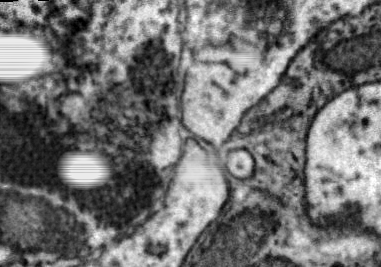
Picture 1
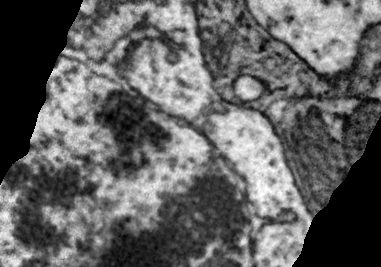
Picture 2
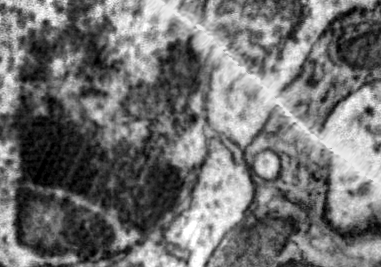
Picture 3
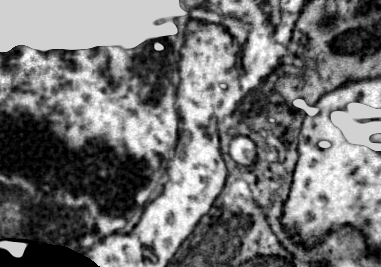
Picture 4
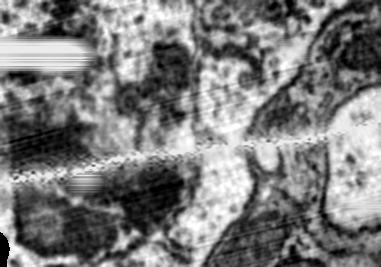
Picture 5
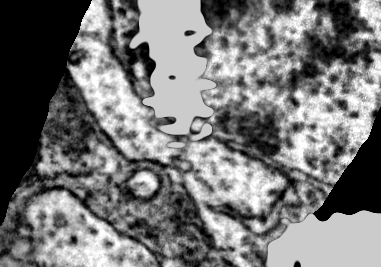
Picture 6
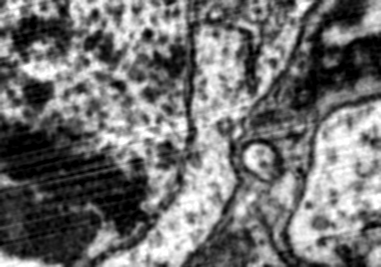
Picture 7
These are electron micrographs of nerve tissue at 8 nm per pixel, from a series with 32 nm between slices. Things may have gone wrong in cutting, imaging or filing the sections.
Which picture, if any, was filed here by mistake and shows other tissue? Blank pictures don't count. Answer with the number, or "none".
none

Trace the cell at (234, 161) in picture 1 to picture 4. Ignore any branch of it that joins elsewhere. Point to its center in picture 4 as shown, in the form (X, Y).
(242, 150)

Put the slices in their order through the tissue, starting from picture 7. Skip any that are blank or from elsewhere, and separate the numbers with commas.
7, 6, 4, 2, 5, 3, 1

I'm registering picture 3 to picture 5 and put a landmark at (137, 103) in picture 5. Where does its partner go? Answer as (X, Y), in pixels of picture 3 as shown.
(149, 103)

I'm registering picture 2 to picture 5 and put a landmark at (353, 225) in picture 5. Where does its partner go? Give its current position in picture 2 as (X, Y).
(348, 53)

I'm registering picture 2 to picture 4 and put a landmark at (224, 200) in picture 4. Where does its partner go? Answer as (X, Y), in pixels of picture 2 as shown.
(283, 126)

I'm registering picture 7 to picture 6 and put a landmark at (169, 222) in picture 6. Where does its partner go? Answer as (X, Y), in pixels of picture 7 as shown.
(281, 121)

